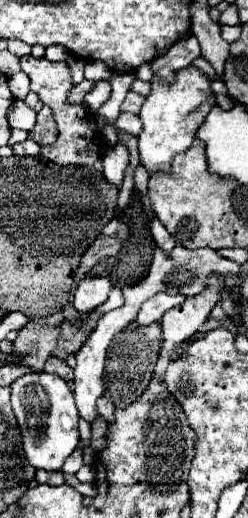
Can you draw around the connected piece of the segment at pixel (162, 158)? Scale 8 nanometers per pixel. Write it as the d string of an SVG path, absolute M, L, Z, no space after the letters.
M185 67L177 73L175 83L163 83L159 79L151 81L151 93L141 107L141 123L143 131L139 139L139 163L149 173L169 173L171 161L177 153L183 153L191 147L195 139L195 131L209 113L213 101L213 91L209 87L209 79L195 67Z

